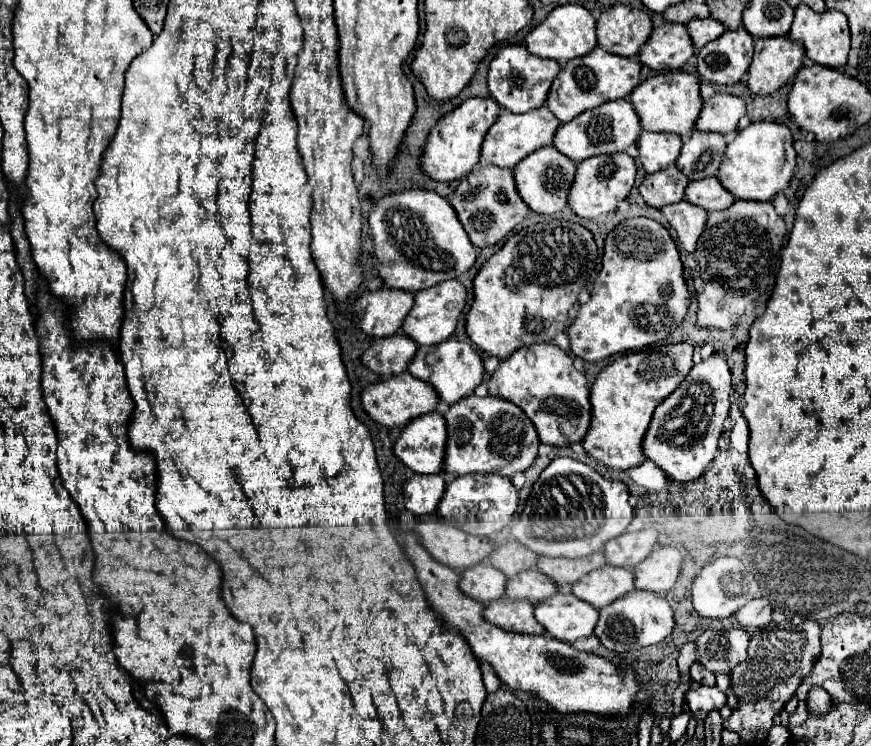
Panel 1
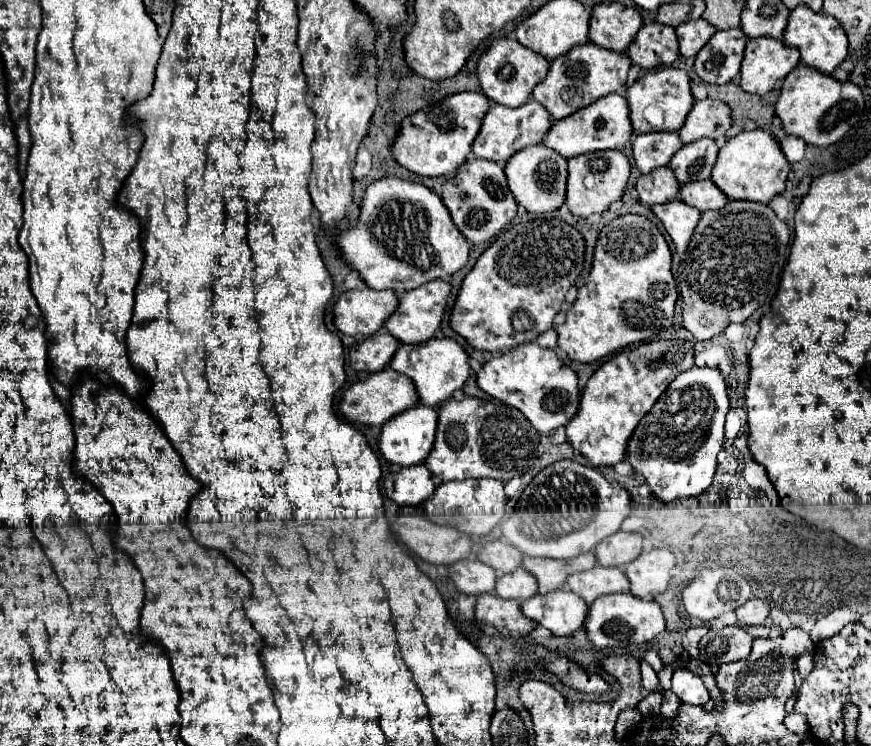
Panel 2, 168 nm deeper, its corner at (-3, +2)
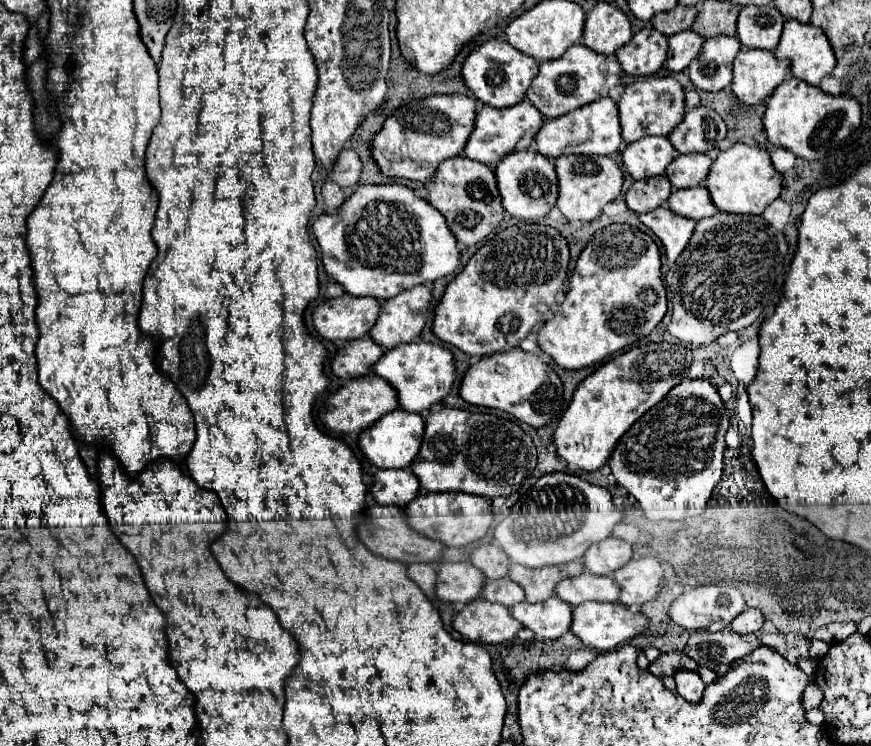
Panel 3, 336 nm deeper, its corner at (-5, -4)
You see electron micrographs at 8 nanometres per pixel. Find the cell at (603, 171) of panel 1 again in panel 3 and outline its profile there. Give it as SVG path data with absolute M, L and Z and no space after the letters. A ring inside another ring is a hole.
M562 156L560 160L556 160L556 174L560 180L556 206L568 220L580 222L596 220L602 214L604 206L620 196L624 184L620 166L614 158L606 156Z

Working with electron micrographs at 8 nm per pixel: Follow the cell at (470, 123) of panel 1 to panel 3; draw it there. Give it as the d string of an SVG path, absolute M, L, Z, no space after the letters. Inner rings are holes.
M450 94L450 96L428 96L424 100L414 100L414 102L400 106L398 110L394 110L392 116L384 122L382 130L374 138L372 156L386 176L428 182L428 180L432 180L432 172L436 172L436 168L444 160L448 160L452 156L460 156L464 152L464 144L468 142L468 136L472 134L474 124L476 124L476 98L472 98L472 96Z

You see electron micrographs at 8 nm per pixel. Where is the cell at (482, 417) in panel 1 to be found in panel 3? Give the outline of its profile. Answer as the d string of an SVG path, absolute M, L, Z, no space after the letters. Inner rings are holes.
M442 408L426 420L422 448L410 470L428 492L468 492L480 496L508 496L536 468L536 446L518 422L488 412Z

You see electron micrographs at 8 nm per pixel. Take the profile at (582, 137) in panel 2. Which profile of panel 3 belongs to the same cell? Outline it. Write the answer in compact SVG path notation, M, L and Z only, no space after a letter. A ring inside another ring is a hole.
M602 98L598 102L586 104L566 116L544 120L544 126L536 134L536 150L548 158L560 158L568 154L602 154L616 156L622 142L622 130L618 120L618 104L612 98Z

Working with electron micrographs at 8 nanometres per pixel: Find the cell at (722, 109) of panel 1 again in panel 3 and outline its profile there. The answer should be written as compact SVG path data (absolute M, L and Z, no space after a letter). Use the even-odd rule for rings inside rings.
M698 106L686 112L684 120L668 136L672 146L680 154L708 152L726 136L724 120L706 106Z

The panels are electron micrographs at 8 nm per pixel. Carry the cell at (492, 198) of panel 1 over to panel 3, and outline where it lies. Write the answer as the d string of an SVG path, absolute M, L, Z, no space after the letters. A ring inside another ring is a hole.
M454 156L440 164L434 180L428 184L428 202L442 212L448 222L448 228L456 234L460 246L476 246L482 244L492 232L496 232L498 224L504 220L506 212L500 200L496 174L490 166L474 162L464 156Z

